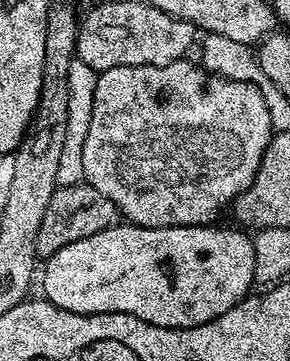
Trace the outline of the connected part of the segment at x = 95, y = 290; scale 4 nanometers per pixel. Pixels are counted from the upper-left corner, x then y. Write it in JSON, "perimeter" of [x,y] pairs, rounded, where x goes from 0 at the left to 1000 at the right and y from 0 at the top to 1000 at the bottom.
{"perimeter":[[[407,618],[341,640],[328,651],[300,651],[300,662],[272,662],[259,673],[231,673],[217,695],[190,695],[190,706],[152,726],[155,759],[138,759],[134,801],[148,809],[152,831],[176,837],[190,850],[217,861],[259,861],[262,867],[434,867],[466,873],[466,884],[493,884],[524,900],[576,906],[579,911],[655,911],[676,900],[714,895],[810,850],[838,825],[862,820],[879,781],[879,684],[872,681],[872,657],[855,643],[828,632],[745,634],[745,620],[714,623],[607,623],[603,629],[493,629],[455,618]]]}

